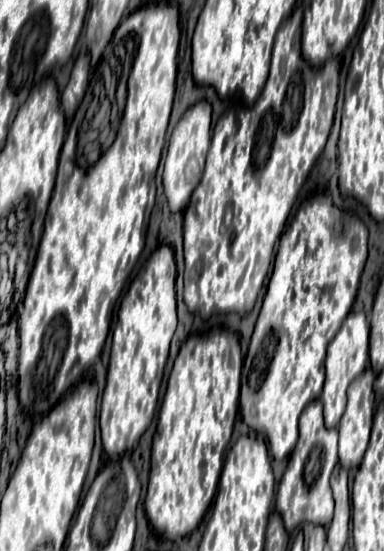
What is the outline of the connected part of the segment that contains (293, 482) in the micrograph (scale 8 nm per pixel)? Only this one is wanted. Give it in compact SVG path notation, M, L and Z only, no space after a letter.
M321 400L311 402L299 420L299 442L289 458L287 470L279 482L275 510L281 514L287 532L293 532L299 524L311 522L317 526L329 526L333 520L333 494L329 486L329 476L338 463L337 429L327 430L323 426L323 406Z

